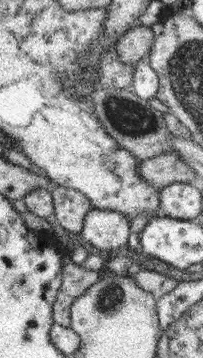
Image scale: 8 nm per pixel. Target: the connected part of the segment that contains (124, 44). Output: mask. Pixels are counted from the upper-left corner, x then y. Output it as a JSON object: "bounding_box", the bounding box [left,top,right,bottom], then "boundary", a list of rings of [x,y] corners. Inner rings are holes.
{"bounding_box":[115,24,154,64],"boundary":[[[133,24],[133,28],[115,44],[120,59],[129,64],[142,60],[151,50],[154,42],[152,28],[141,24]]]}

